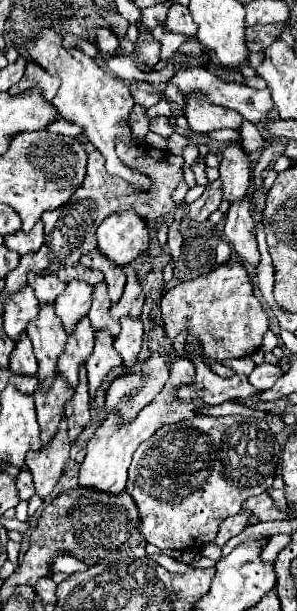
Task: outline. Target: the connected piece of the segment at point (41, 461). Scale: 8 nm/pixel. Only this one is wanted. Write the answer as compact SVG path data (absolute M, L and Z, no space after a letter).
M63 423L63 429L59 429L55 441L51 441L51 449L41 449L39 453L31 453L31 457L27 457L27 467L33 473L35 493L39 497L51 495L53 487L61 479L69 461L69 447L67 425Z

